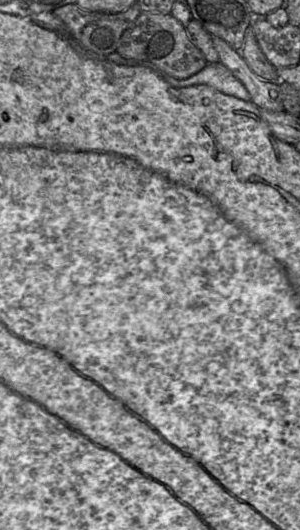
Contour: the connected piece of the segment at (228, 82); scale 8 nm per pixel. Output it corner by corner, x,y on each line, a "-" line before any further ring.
117,52
107,55
107,59
118,65
150,68
174,87
207,85
223,94
233,96
244,101
251,101
250,94
245,86
221,62
208,63
198,73
180,80
162,72
149,62
126,59

